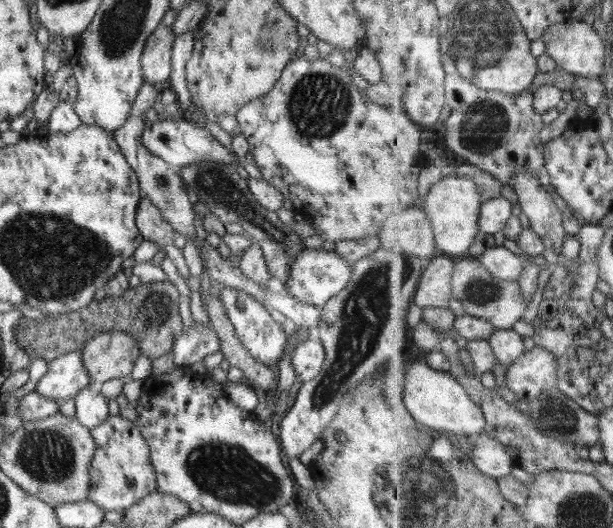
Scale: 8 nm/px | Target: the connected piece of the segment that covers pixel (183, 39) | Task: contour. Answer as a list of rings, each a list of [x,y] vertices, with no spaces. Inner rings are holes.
[[[193,28],[175,37],[171,49],[171,71],[169,73],[168,86],[178,96],[181,110],[189,107],[189,103],[191,103],[191,94],[189,93],[189,89],[187,89],[185,76],[186,64],[194,50],[195,30],[196,28]]]

